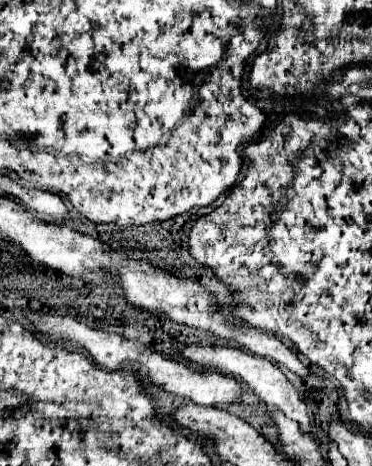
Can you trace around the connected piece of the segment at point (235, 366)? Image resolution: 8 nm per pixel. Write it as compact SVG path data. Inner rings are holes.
M186 344L182 348L176 348L176 354L192 364L198 364L198 366L204 366L204 368L212 368L224 376L230 376L230 378L238 378L238 380L244 380L244 384L248 384L254 394L264 400L266 404L270 406L278 406L285 416L292 418L292 420L298 422L302 426L302 430L306 430L311 433L310 418L305 401L300 398L296 388L286 380L286 376L282 374L282 370L278 368L278 364L266 360L266 358L260 358L256 354L250 354L250 352L244 352L240 348L232 348L232 346L210 346L210 344Z

